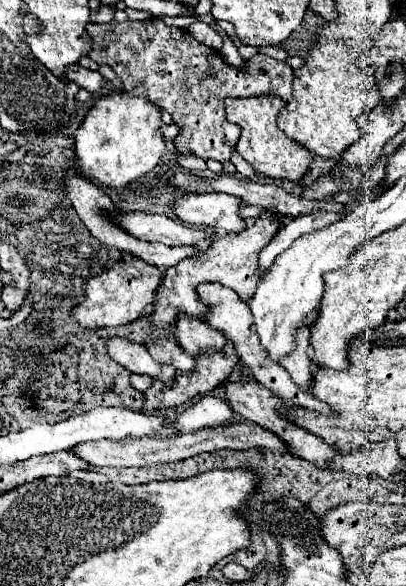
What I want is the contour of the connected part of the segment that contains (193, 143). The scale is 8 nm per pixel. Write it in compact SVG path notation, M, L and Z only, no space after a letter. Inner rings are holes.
M125 21L125 23L89 23L87 35L93 41L93 49L89 51L89 59L95 63L109 65L117 77L123 81L123 89L131 91L133 95L147 97L149 101L161 105L165 111L171 113L173 123L179 127L179 137L175 139L175 147L179 151L191 151L201 159L215 157L217 161L227 161L231 151L239 139L239 125L229 123L225 117L225 97L253 97L261 93L279 95L283 101L291 99L291 83L293 83L293 69L285 61L271 59L267 55L257 53L247 63L247 71L235 69L223 61L219 51L205 47L203 43L195 41L189 31L167 27L163 21Z

